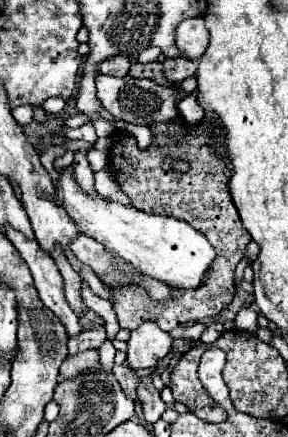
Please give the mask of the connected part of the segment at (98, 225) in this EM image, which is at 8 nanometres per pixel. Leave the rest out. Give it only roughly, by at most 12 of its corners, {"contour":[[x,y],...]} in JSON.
{"contour":[[76,184],[54,196],[82,234],[142,274],[196,288],[214,260],[200,230]]}

